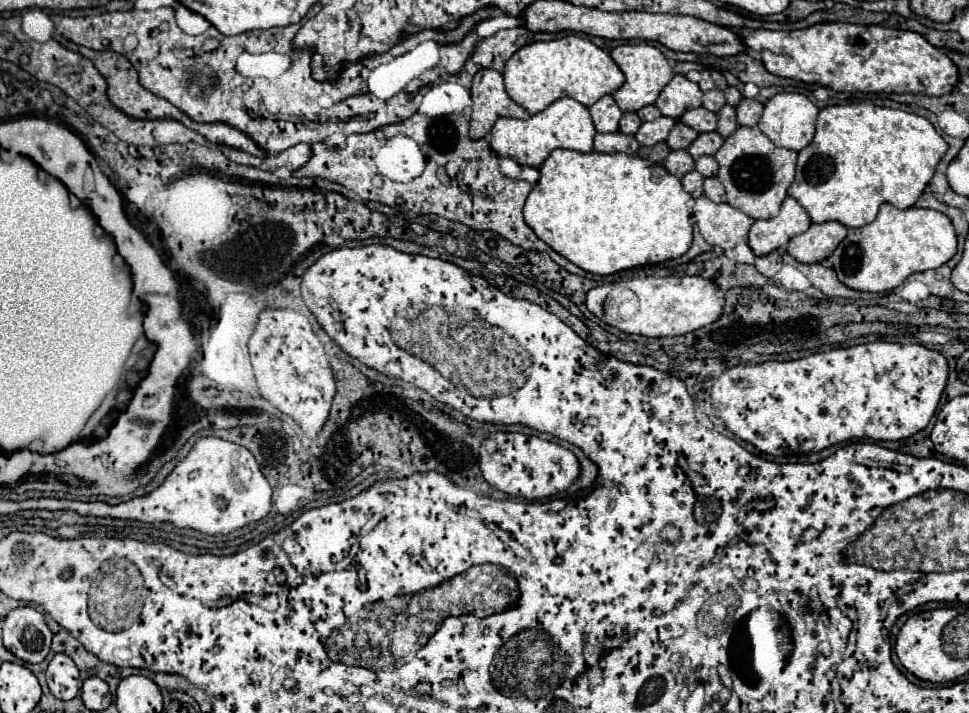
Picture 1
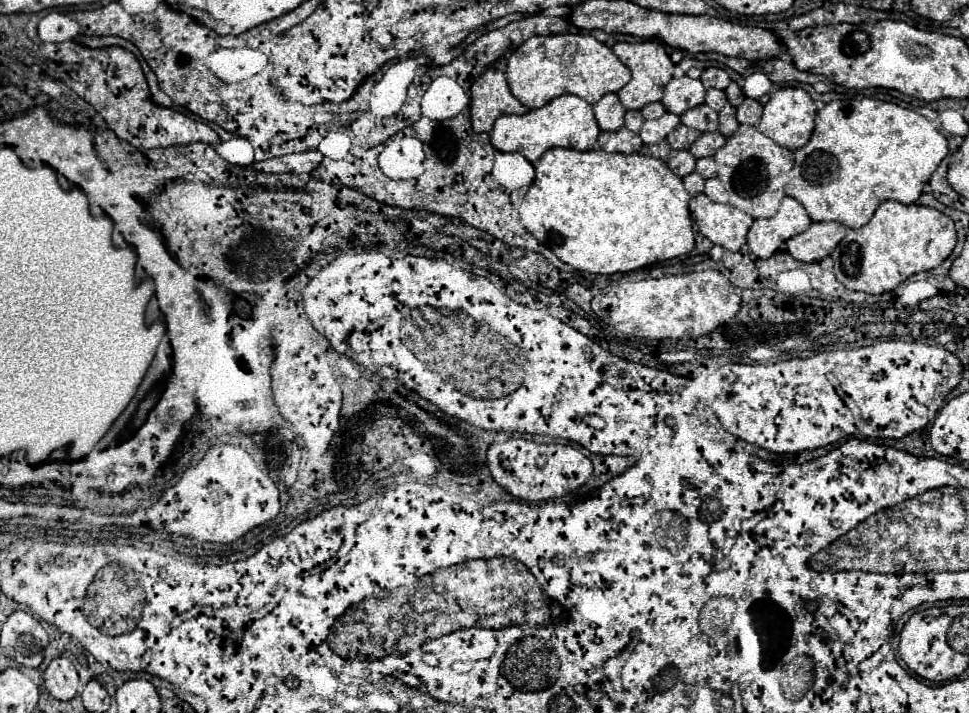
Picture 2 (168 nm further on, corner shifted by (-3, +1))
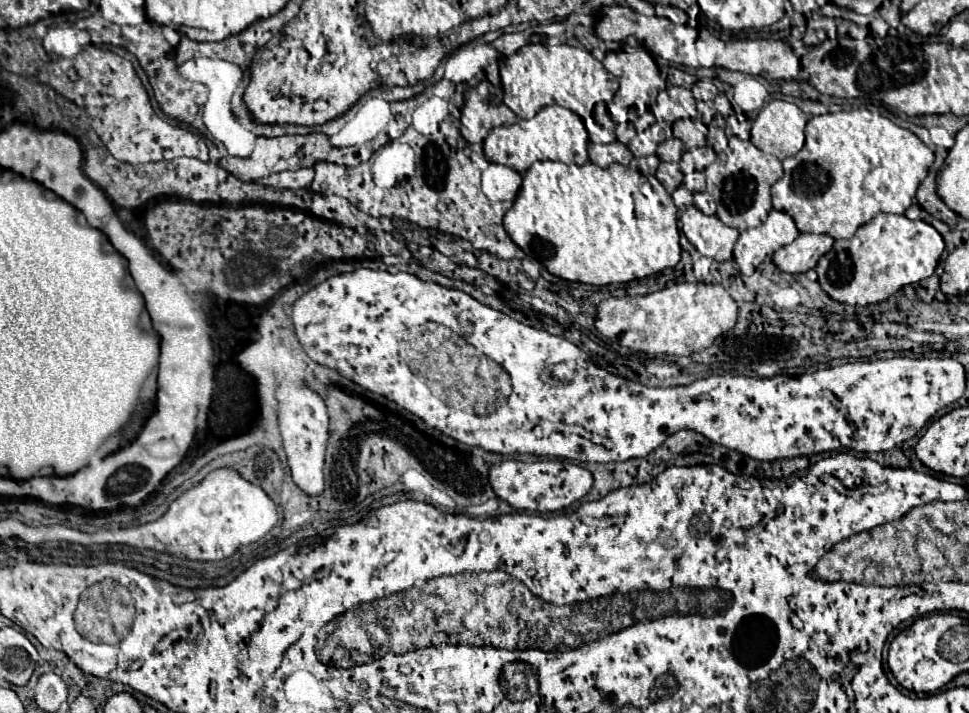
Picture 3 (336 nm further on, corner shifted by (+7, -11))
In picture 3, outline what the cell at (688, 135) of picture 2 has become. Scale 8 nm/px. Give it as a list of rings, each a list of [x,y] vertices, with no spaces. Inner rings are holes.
[[[667,139],[657,147],[657,157],[661,161],[673,161],[679,163],[683,155],[683,143],[679,139]]]

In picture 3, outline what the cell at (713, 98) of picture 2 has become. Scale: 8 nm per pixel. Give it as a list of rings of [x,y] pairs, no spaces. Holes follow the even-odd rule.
[[[719,93],[719,95],[717,95],[717,97],[714,99],[714,109],[714,115],[719,114],[724,118],[727,118],[734,113],[729,100],[723,93]]]

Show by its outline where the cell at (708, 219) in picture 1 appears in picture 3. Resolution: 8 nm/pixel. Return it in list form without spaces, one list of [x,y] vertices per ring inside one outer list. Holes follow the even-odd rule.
[[[691,205],[681,215],[681,231],[701,255],[715,261],[733,259],[733,245],[739,237],[739,231],[727,227],[719,217],[707,217]]]

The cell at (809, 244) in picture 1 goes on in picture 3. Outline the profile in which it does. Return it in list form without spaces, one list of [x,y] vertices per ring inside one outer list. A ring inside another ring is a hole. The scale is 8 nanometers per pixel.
[[[801,233],[793,243],[781,247],[773,255],[773,263],[791,275],[805,273],[817,265],[817,261],[829,253],[833,247],[833,237]]]

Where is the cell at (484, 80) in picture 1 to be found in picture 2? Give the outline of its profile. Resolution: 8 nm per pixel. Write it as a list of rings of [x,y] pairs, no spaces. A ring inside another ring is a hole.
[[[489,67],[473,85],[471,85],[471,121],[473,131],[483,133],[491,131],[493,123],[503,113],[523,115],[529,109],[513,97],[507,85],[503,71]]]

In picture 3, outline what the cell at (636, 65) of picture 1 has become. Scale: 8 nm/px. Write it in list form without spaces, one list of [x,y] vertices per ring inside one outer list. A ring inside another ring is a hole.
[[[643,49],[635,51],[635,53],[611,51],[603,59],[603,67],[619,79],[619,91],[607,105],[612,120],[616,124],[623,123],[623,119],[627,119],[627,116],[628,121],[630,122],[631,118],[634,123],[645,111],[649,111],[649,101],[651,101],[651,97],[654,97],[653,93],[659,93],[666,88],[666,79],[662,77],[655,59],[651,57],[651,53],[647,53]]]

